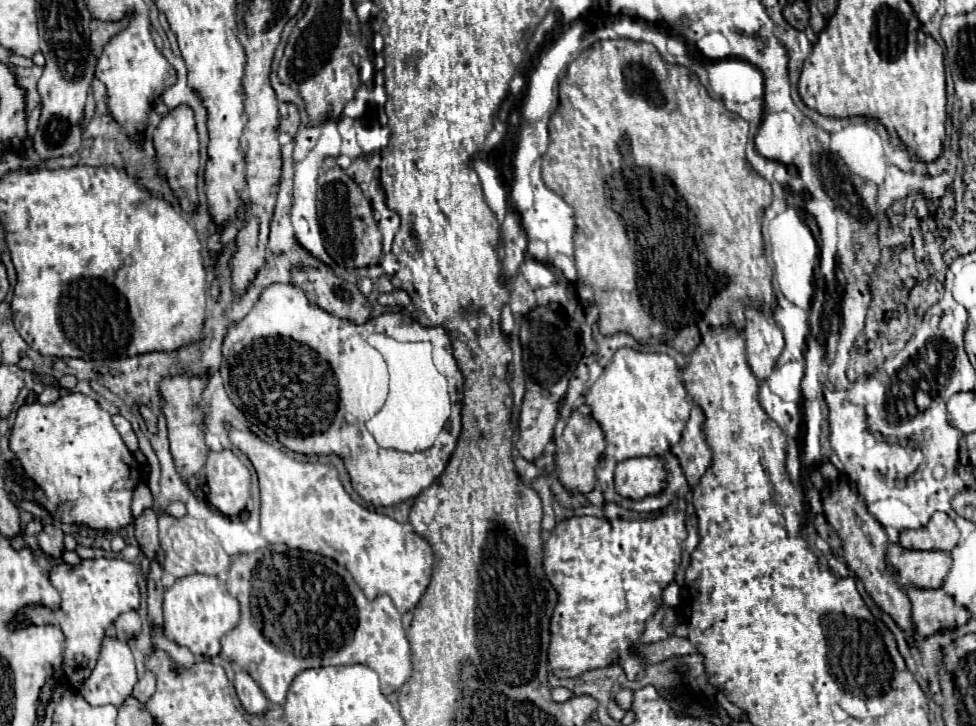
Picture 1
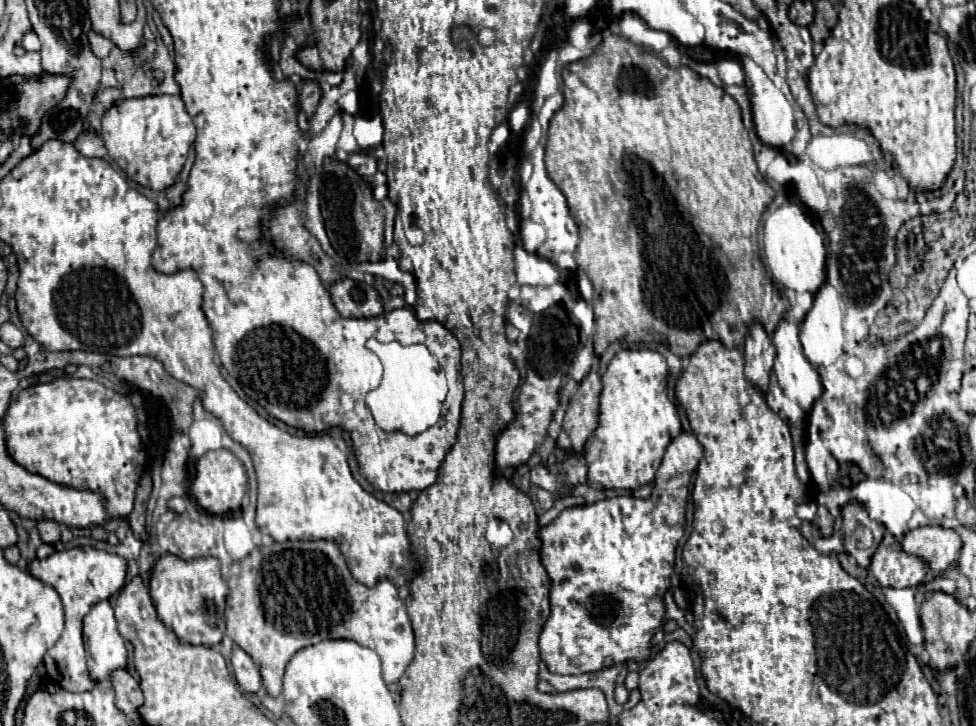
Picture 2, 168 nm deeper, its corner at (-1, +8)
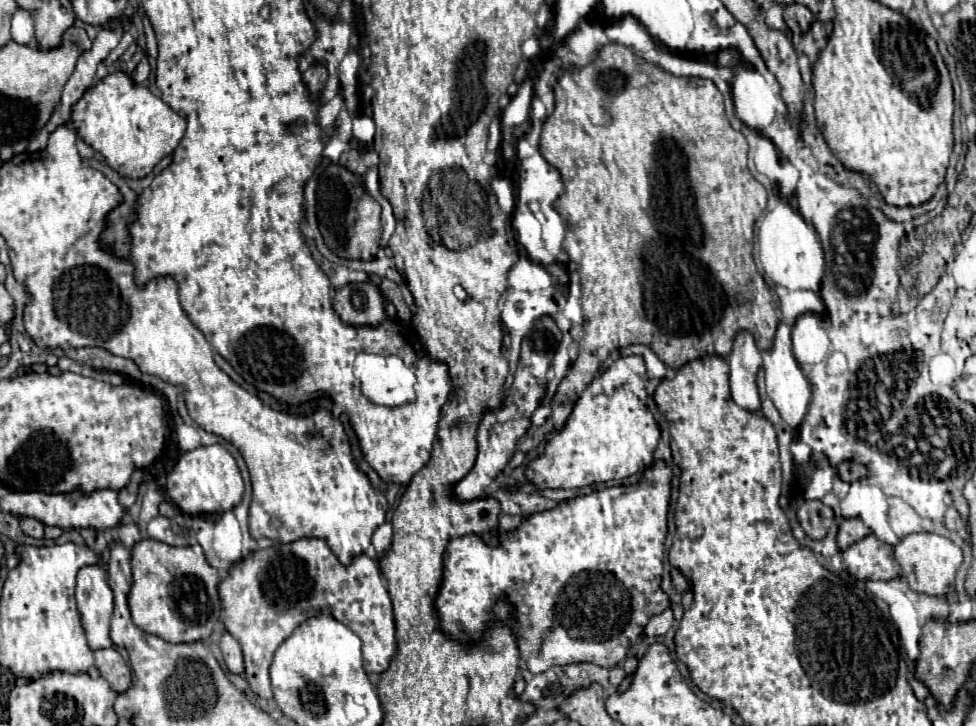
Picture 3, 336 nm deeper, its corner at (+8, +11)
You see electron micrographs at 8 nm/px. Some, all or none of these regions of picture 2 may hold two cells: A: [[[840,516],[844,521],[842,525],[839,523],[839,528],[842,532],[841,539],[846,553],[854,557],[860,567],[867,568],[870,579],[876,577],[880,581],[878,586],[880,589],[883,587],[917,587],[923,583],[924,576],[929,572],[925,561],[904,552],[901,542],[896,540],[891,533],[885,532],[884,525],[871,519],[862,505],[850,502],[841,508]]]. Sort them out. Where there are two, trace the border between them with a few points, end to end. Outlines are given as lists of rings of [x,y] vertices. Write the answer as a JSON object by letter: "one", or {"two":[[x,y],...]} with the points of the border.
{"A":{"two":[[885,532],[871,555],[867,568]]}}

